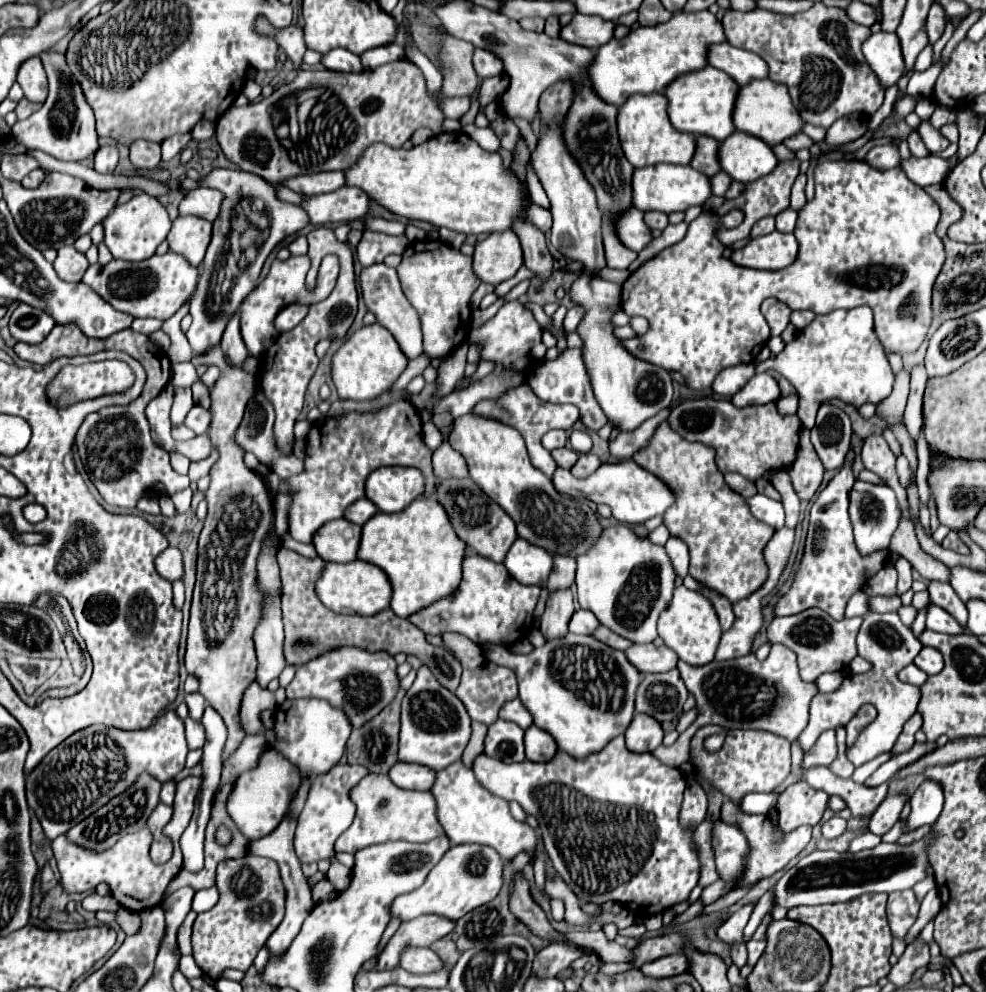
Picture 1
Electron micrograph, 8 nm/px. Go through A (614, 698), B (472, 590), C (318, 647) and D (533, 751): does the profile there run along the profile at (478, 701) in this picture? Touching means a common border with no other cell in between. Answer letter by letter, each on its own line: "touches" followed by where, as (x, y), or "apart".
A: touches (503, 666)
B: touches (463, 636)
C: touches (461, 671)
D: apart

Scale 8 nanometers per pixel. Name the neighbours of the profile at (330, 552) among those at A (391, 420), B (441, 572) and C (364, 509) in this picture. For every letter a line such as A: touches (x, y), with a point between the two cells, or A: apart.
A: touches (323, 525)
B: touches (359, 541)
C: touches (351, 521)

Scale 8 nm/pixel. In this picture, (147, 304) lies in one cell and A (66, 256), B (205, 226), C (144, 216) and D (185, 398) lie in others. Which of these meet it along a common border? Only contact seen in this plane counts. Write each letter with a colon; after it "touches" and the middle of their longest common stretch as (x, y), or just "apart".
A: touches (85, 271)
B: touches (184, 257)
C: touches (132, 260)
D: apart

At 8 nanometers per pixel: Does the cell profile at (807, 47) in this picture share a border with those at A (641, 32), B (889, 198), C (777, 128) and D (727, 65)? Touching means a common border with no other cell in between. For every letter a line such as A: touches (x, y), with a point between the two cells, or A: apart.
A: touches (724, 30)
B: apart
C: touches (789, 96)
D: touches (751, 52)

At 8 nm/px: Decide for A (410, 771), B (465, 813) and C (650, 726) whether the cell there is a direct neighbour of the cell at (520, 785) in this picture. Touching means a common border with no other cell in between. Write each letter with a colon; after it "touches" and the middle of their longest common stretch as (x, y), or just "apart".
A: apart
B: touches (486, 788)
C: touches (632, 750)

